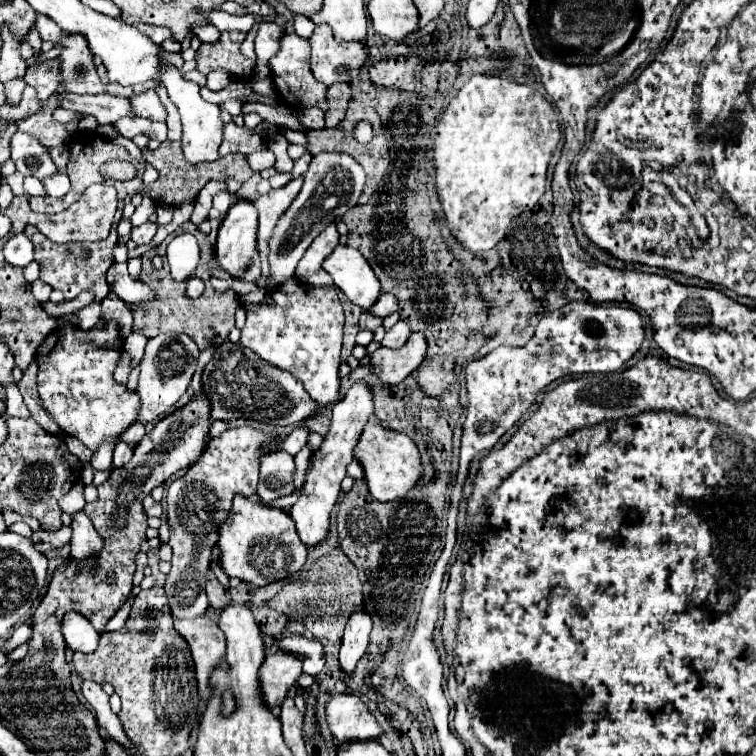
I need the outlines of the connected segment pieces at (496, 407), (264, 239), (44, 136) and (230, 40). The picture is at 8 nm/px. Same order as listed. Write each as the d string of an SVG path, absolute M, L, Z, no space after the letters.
M570 301L562 309L548 313L540 319L534 337L524 347L498 347L482 359L468 363L466 387L468 387L468 415L464 423L462 447L460 447L460 469L452 489L452 505L448 509L446 545L442 557L438 557L430 575L426 593L440 593L446 565L456 545L458 507L462 501L462 489L468 477L468 467L474 455L488 453L494 449L498 439L512 429L524 413L536 403L538 395L556 379L574 373L610 373L622 369L644 341L644 317L634 309L624 307L602 307L588 301Z
M296 177L288 181L280 189L272 189L266 195L260 195L254 199L254 207L258 209L258 251L260 251L262 274L260 281L265 282L270 271L268 262L268 241L270 233L274 231L274 225L278 223L278 217L286 213L290 201L298 195L298 189L302 189L302 177Z
M46 103L46 107L42 111L38 111L36 115L16 121L16 127L20 131L36 137L48 149L70 141L70 133L60 123L56 123L52 119L52 105L50 103Z
M224 31L220 35L218 43L202 43L200 49L196 51L196 61L198 61L198 71L208 75L210 71L222 67L234 73L240 79L250 79L254 71L254 63L240 53L240 45L246 39L246 33L236 33L236 31Z

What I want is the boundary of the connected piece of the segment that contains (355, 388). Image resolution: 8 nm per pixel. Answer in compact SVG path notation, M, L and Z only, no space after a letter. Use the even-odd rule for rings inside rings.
M366 381L354 383L348 389L348 393L344 395L344 399L332 407L330 431L320 445L320 453L314 457L314 465L306 477L302 495L292 505L292 511L290 511L290 517L296 523L296 531L308 549L322 545L328 537L332 509L342 495L340 483L346 477L346 467L354 459L354 449L358 445L358 437L362 435L362 429L370 421L372 413L374 413L374 395L372 395L372 387Z

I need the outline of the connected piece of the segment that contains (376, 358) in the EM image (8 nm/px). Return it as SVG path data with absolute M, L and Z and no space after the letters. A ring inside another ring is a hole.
M412 333L406 345L402 345L400 349L380 347L378 351L374 351L370 355L370 363L382 383L396 385L422 365L422 361L426 359L426 349L426 337L422 337L422 333Z

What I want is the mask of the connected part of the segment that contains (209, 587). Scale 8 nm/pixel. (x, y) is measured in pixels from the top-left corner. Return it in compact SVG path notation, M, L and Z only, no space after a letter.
M210 571L208 581L206 581L206 595L208 595L210 607L212 607L214 611L218 611L218 613L228 605L228 595L226 595L224 587L220 585L220 581L214 577L212 571Z

